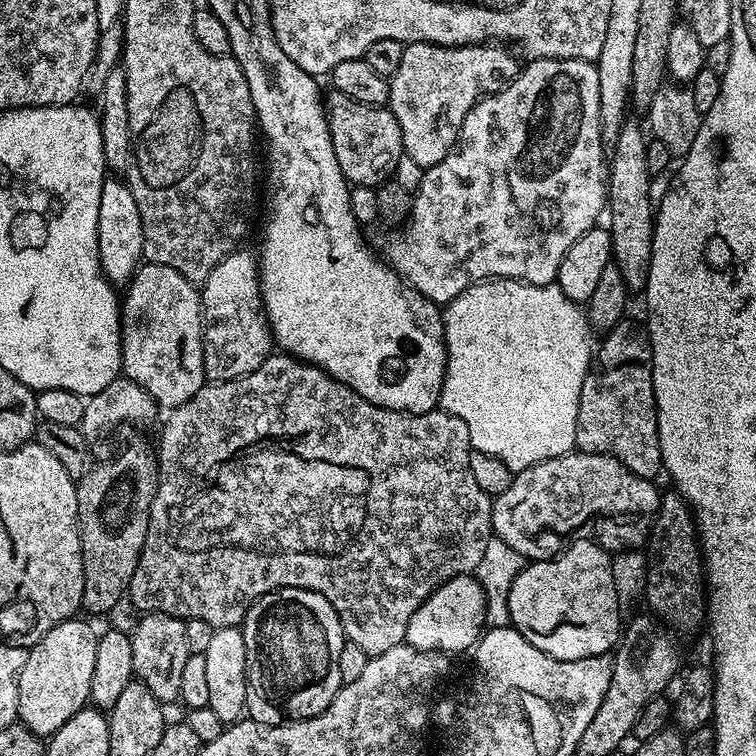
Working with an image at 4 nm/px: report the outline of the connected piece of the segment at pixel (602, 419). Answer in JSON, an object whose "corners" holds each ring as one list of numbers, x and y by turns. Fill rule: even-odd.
{"corners":[[625,318,616,324,613,328,608,329,604,340,599,341,598,351,594,356,594,367,589,371,588,377,582,382,582,394,578,402,578,426,576,427,576,448,581,452,593,452,603,456,612,456,618,462,622,462,626,467,635,474,647,480,655,481,656,475,661,475,662,465,660,462,660,435,658,434,658,418,656,417,656,399,654,398,654,386,652,385,652,342,646,331,645,325,631,324,631,319]]}

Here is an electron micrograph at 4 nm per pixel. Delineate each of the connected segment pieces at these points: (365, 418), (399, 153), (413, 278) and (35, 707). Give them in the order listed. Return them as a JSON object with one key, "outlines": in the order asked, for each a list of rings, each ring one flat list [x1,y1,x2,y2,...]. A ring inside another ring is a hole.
{"outlines":[[[273,354,266,358,266,362,262,362,262,366,258,366,258,370,254,370,250,374,239,376,233,380,205,383,204,387,198,390,198,394,194,394,194,398,190,398,190,402,169,411,167,416,168,421,165,422,164,429,160,432,160,448,158,447,160,479,156,481,156,500,150,510,146,542,140,551,138,566,134,570,134,578,130,578,130,586,126,593,140,614,165,612,185,622,189,620,210,622,213,630,230,628,241,623,239,620,247,614,248,607,259,596,264,596,267,592,275,593,281,588,307,588,309,592,321,592,329,602,336,606,337,614,343,618,345,637,351,643,353,640,365,652,363,654,365,657,371,658,390,650,390,646,405,643,408,635,408,623,414,610,418,610,418,606,422,606,422,602,426,602,426,598,430,598,432,591,442,587,451,576,467,576,475,573,482,562,482,554,486,554,486,542,493,539,493,497,484,492,482,486,478,486,477,480,474,479,474,470,470,470,470,458,474,451,470,442,470,430,466,426,466,422,462,422,462,418,449,412,433,410,417,416,411,416,408,412,395,412,362,398,353,388,335,380,331,374,318,367,317,364,309,364,307,360,298,360,295,356,287,354],[296,432,310,432,310,434,318,432,320,436,326,436,326,438,322,438,322,442,326,442,324,446,328,448,328,452,322,452,322,456,330,460,328,466,362,472,366,476,366,488,364,488,366,496,362,496,366,500,364,502,366,506,362,506,362,508,386,510,386,518,380,520,380,528,378,528,378,520,374,519,372,522,372,534,368,534,366,545,360,544,362,546,360,550,366,551,360,552,360,556,356,556,356,561,351,565,353,569,360,571,356,576,357,597,352,596,347,582,344,581,343,568,345,565,342,561,338,560,332,552,312,552,318,548,318,544,308,542,306,532,302,532,302,530,306,530,306,518,302,518,302,508,314,506,314,502,318,500,322,490,316,488,316,482,312,482,314,478,310,478,310,470,302,464,304,454,298,452,298,436,292,436]],[[333,91,331,95,326,100,326,111,329,121,334,122,334,154,349,185,376,188,385,180,393,179,398,162,405,154,402,126,398,126,398,118,394,118,391,107,375,108,359,104,338,91]],[[533,60,525,65,525,68,523,65,517,71,515,78,507,81,499,91,485,95,472,107,470,114,466,114,456,145,448,151,446,158,442,158,442,162,424,169,422,186,418,186,412,197,411,217,401,227,405,228,401,232,390,233,384,240,383,259,411,288,421,292,427,300,433,300,437,306,448,305,451,300,458,298,458,294,486,280,522,280,526,284,543,285,553,283,566,250,570,250,570,246,574,246,574,242,578,242,586,230,597,227,599,220,596,219,603,212,605,215,610,164,600,133,598,70,595,63,586,60]],[[80,619,63,620,27,649,28,657,18,678,18,720,41,738,51,738,90,700,98,632]]]}

